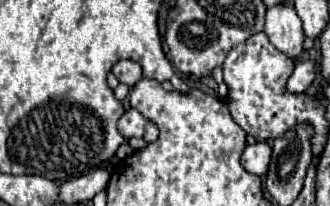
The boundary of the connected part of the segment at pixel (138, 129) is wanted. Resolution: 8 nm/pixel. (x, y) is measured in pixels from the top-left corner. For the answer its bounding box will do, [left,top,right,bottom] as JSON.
[119,109,147,137]

